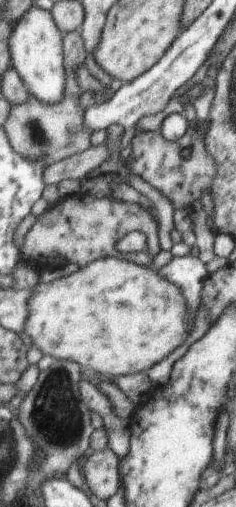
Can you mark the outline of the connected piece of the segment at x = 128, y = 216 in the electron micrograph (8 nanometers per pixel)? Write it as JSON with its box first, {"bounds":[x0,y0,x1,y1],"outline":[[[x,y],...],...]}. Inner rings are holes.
{"bounds":[21,192,160,271],"outline":[[[83,192],[74,194],[59,200],[36,218],[21,246],[22,258],[28,267],[35,271],[37,271],[36,262],[48,264],[48,258],[58,264],[73,263],[79,268],[88,266],[96,258],[104,257],[124,259],[150,267],[152,260],[160,252],[160,246],[158,246],[158,224],[148,212],[150,210],[138,203],[114,200],[108,196],[93,196]],[[134,230],[146,235],[146,250],[136,253],[118,252],[116,242]]]}

